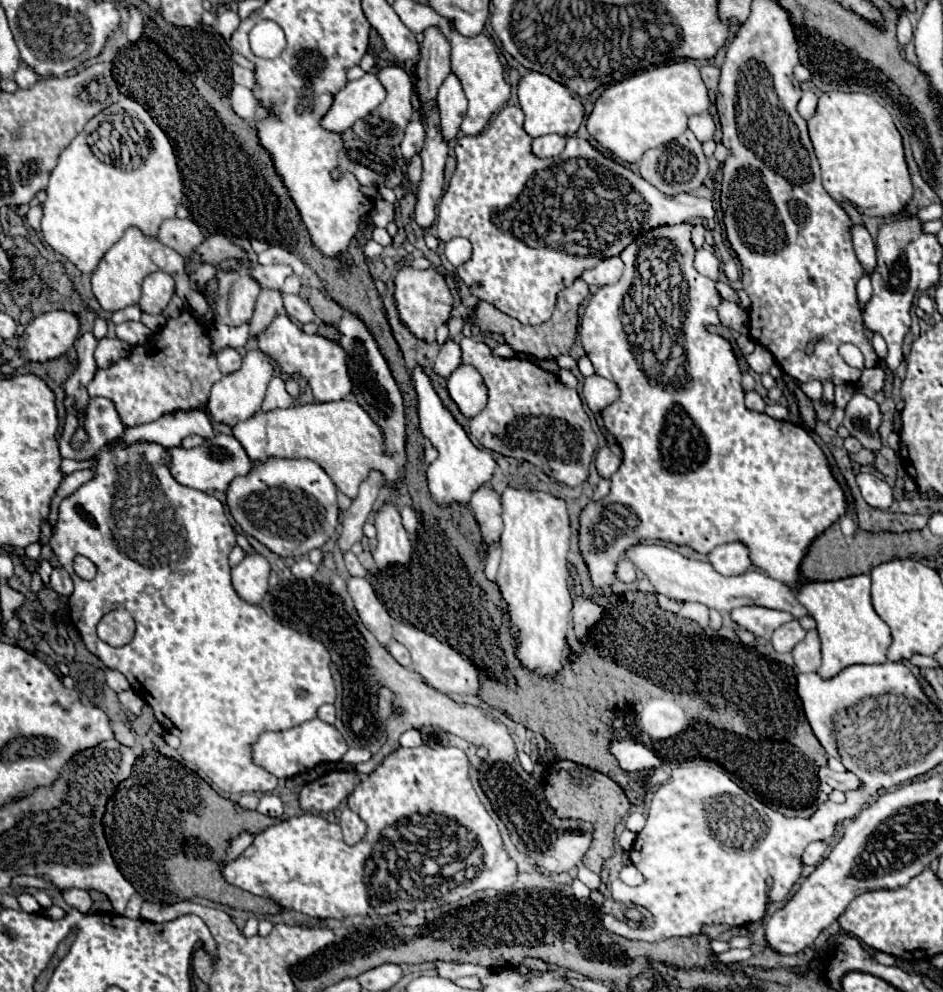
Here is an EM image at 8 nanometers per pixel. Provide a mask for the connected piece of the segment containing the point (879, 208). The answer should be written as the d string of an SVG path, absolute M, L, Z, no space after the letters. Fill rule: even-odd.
M825 92L819 96L817 110L815 114L807 120L809 126L809 136L821 166L823 174L823 186L829 192L829 196L837 202L849 200L861 214L865 216L881 216L881 218L891 218L897 212L905 208L905 204L911 200L913 186L911 178L907 172L905 164L905 154L903 154L903 142L901 136L891 122L891 116L885 108L881 108L875 98L867 94L845 94L845 92Z

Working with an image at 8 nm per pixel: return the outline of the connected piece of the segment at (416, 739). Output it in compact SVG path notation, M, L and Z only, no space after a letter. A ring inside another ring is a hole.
M416 729L406 731L401 735L399 743L402 747L417 747L419 744L423 744L421 732Z

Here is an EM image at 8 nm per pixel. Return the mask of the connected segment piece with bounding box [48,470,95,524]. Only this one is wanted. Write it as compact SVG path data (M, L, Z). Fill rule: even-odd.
M79 470L79 472L73 472L73 474L69 474L69 476L63 478L63 482L61 482L61 486L59 486L55 498L53 498L53 504L51 504L51 516L48 518L51 524L57 522L57 506L59 506L59 502L63 498L71 496L79 486L83 486L87 480L93 480L93 478L95 478L93 470Z

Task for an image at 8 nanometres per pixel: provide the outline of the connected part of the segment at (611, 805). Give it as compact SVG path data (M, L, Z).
M559 760L553 764L553 770L547 778L545 796L549 806L555 810L559 818L579 818L595 826L595 838L589 852L583 858L583 864L589 870L599 874L603 868L603 862L615 854L615 824L627 816L631 806L621 786L601 772L595 772L591 768L579 766L569 760Z

